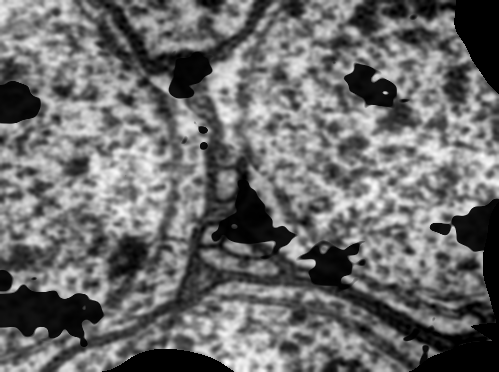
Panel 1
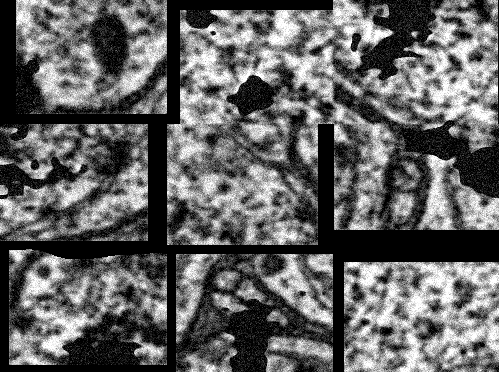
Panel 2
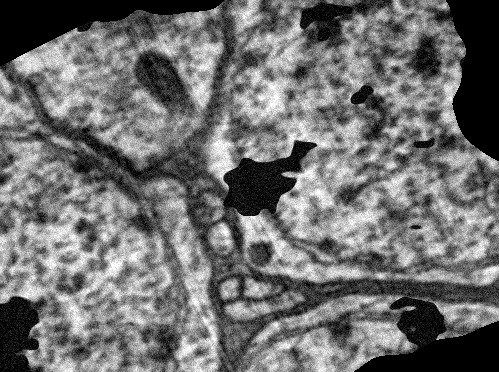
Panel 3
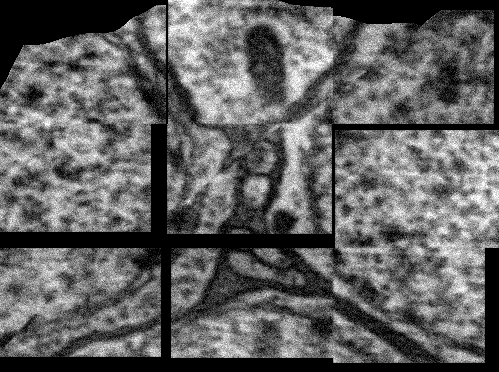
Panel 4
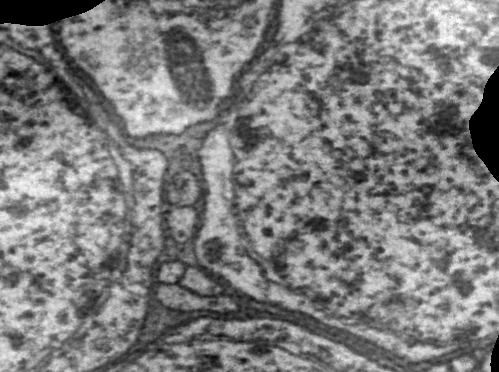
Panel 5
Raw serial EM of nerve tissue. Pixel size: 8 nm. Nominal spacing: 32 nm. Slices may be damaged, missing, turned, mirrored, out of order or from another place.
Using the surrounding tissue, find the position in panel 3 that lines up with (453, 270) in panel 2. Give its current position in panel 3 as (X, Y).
(67, 219)

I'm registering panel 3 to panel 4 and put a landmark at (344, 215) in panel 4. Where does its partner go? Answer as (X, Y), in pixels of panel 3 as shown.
(297, 201)

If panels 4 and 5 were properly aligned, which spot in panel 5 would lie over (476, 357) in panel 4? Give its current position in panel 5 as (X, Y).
(435, 350)

